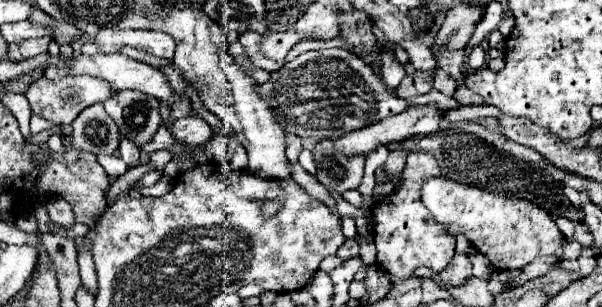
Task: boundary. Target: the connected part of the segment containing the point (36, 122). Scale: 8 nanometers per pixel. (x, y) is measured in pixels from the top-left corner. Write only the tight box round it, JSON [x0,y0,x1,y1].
[30,113,56,134]

